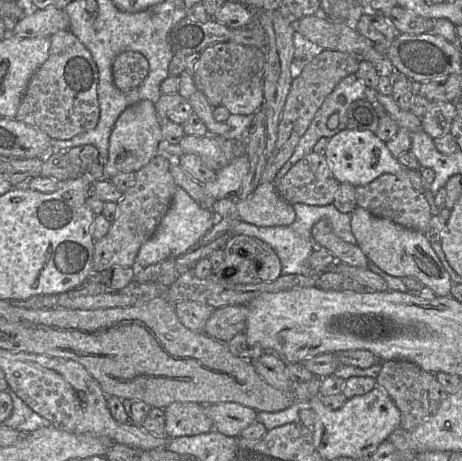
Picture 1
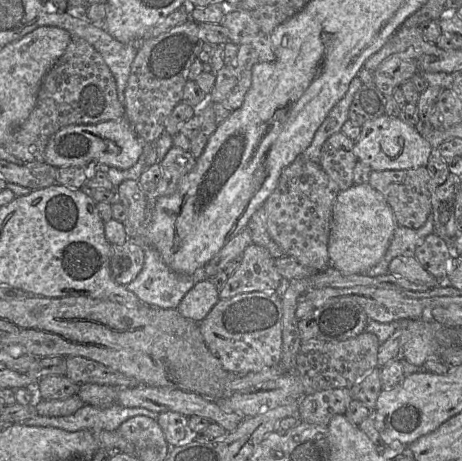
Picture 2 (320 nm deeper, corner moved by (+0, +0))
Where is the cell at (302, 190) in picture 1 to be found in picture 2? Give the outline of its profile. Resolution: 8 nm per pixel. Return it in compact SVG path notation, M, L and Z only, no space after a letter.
M339 131L330 136L321 149L319 164L329 178L338 186L339 192L347 190L354 185L353 169L358 162L353 152L354 144L354 140Z

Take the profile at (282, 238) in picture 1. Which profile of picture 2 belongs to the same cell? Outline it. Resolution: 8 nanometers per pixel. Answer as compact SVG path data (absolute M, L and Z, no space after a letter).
M147 246L143 268L126 288L133 292L142 304L177 309L186 293L206 278L204 267L191 275L172 271L162 260L160 253L154 247Z

